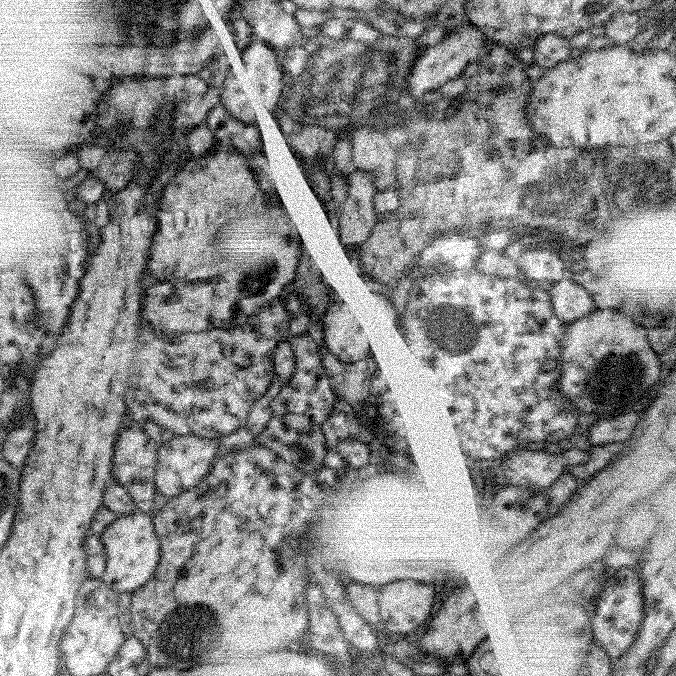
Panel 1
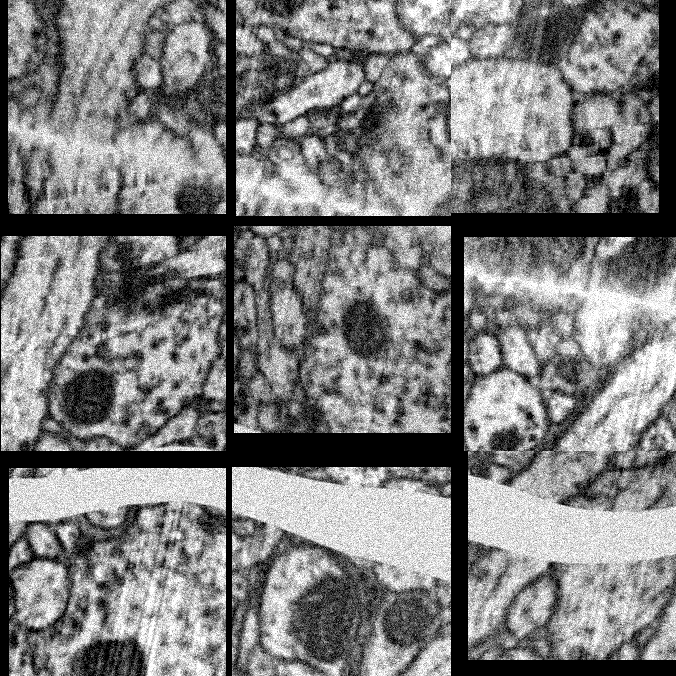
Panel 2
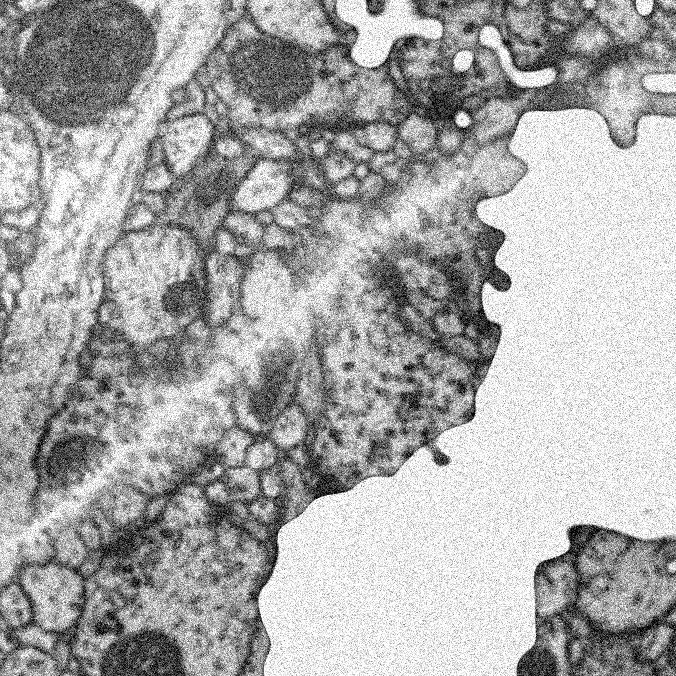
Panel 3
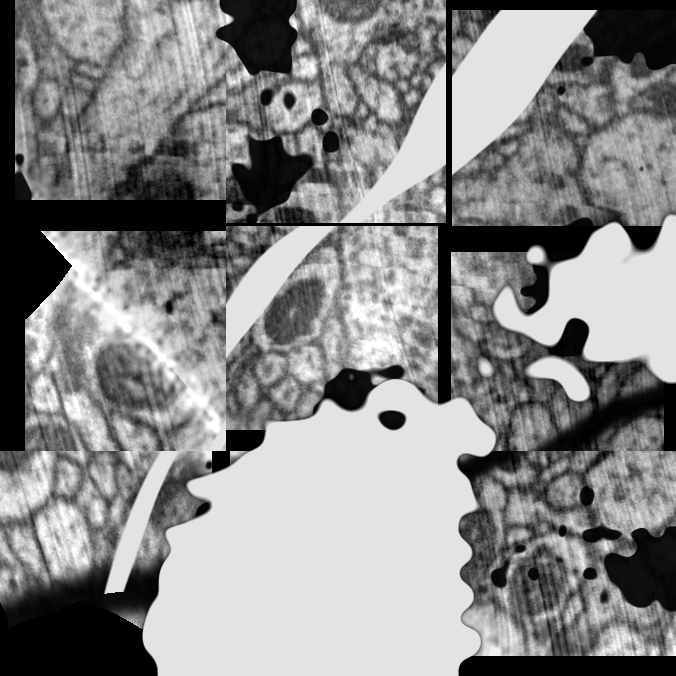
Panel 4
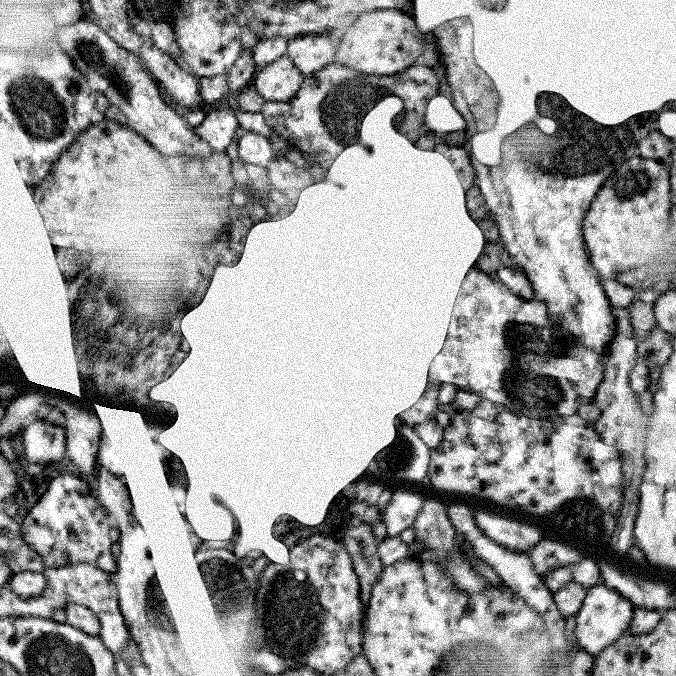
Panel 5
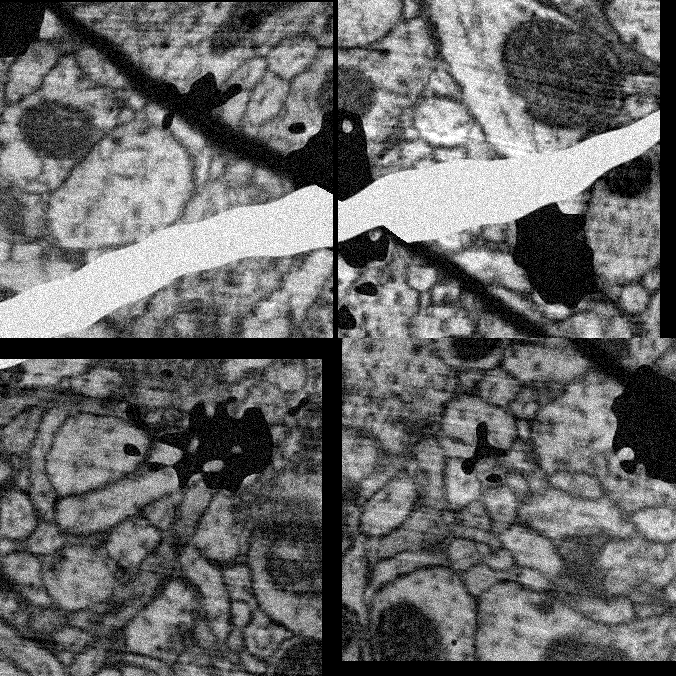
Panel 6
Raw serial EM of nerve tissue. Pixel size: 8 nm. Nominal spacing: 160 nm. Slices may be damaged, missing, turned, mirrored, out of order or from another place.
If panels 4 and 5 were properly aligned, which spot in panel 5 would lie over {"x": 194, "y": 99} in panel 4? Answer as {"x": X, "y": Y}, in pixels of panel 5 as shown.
{"x": 524, "y": 280}

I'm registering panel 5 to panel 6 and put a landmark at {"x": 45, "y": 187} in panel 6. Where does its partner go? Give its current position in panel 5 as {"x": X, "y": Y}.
{"x": 24, "y": 168}

